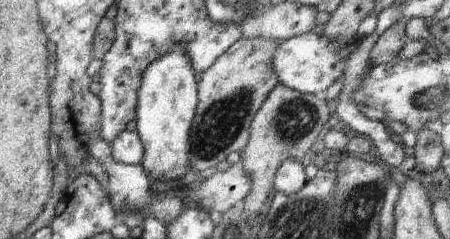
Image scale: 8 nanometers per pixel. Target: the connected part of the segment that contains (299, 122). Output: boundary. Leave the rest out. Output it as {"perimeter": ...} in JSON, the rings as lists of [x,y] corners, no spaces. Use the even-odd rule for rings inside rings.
{"perimeter":[[[281,83],[269,93],[267,100],[254,116],[250,126],[249,142],[242,150],[245,152],[245,158],[241,167],[251,178],[251,192],[243,200],[245,212],[251,223],[261,212],[263,204],[267,202],[273,190],[275,174],[281,162],[287,158],[301,162],[301,158],[315,144],[321,128],[331,116],[327,101],[318,95],[297,92]]]}

